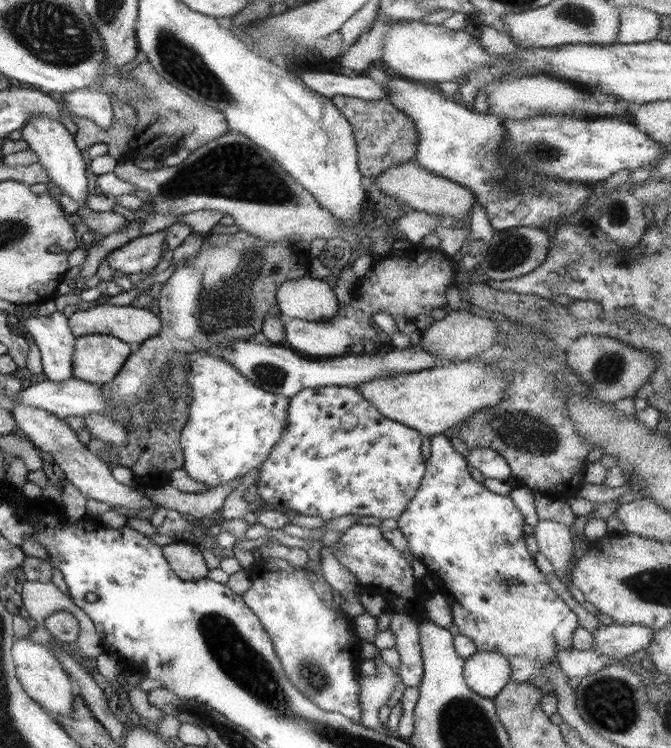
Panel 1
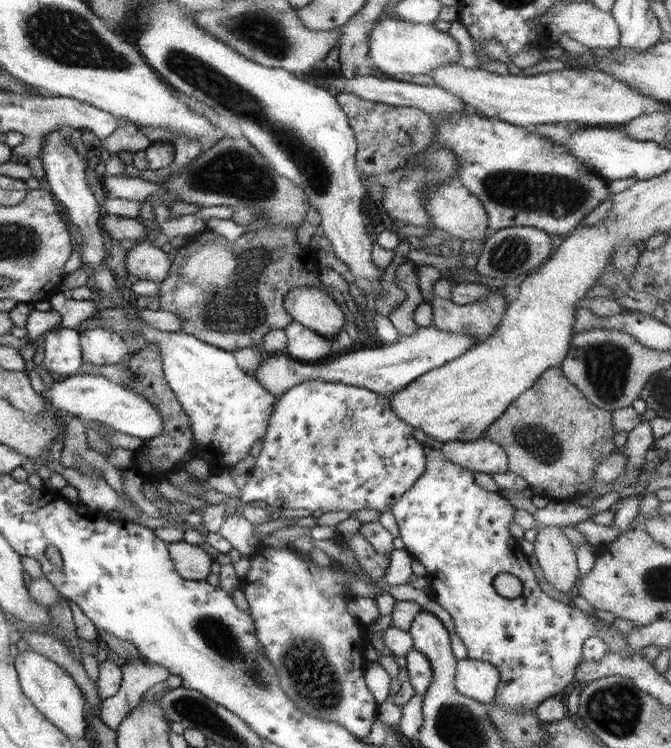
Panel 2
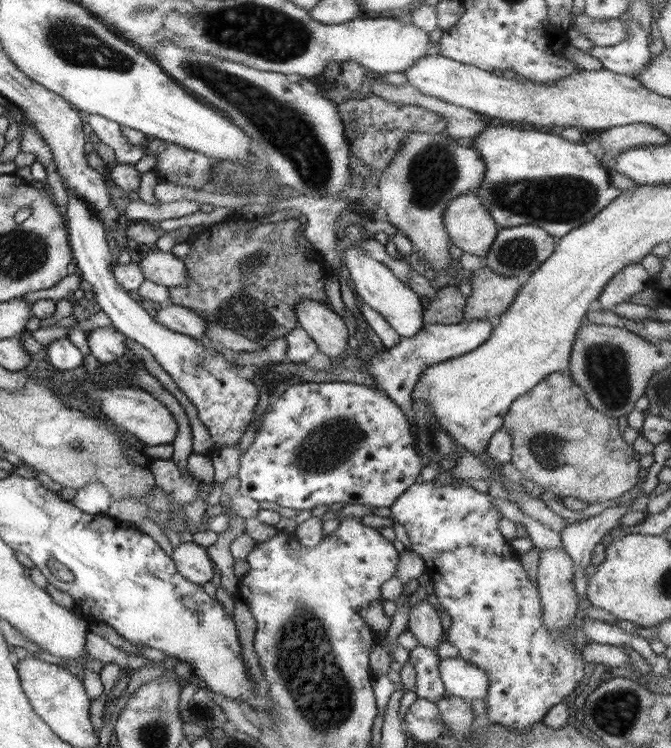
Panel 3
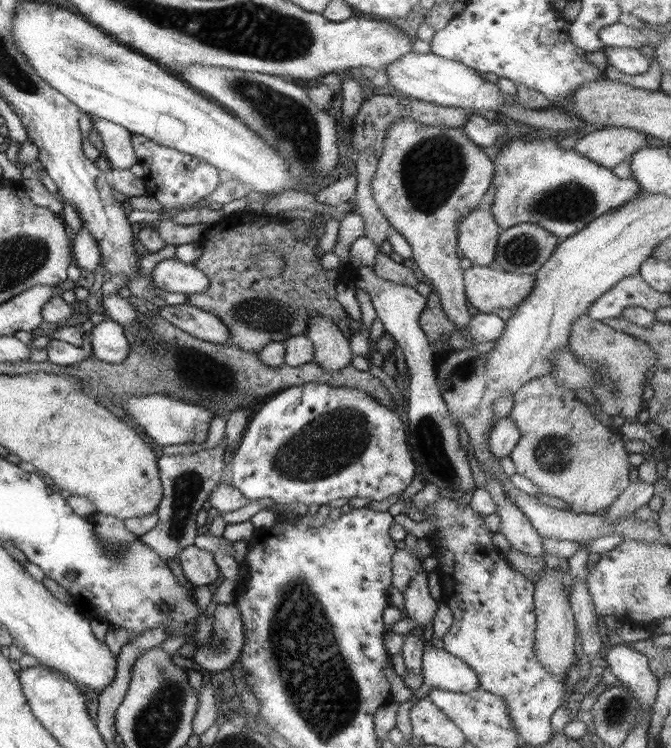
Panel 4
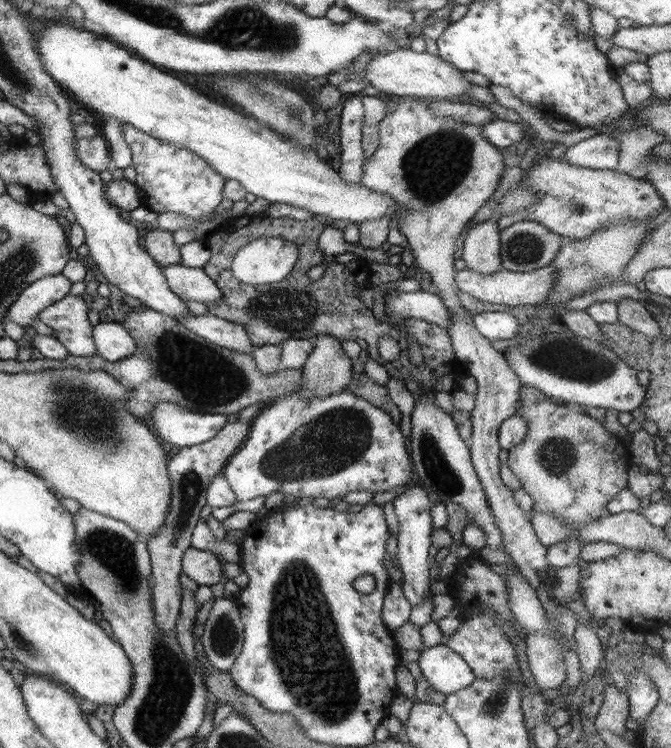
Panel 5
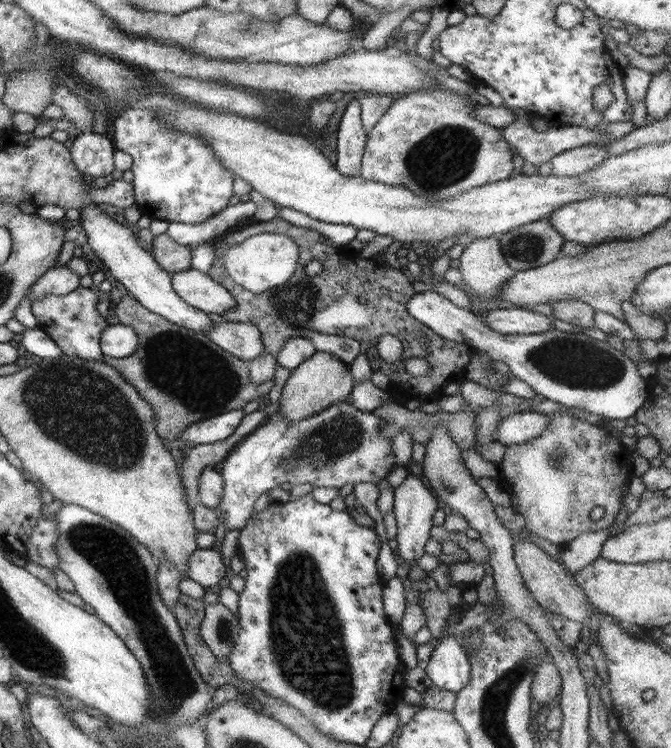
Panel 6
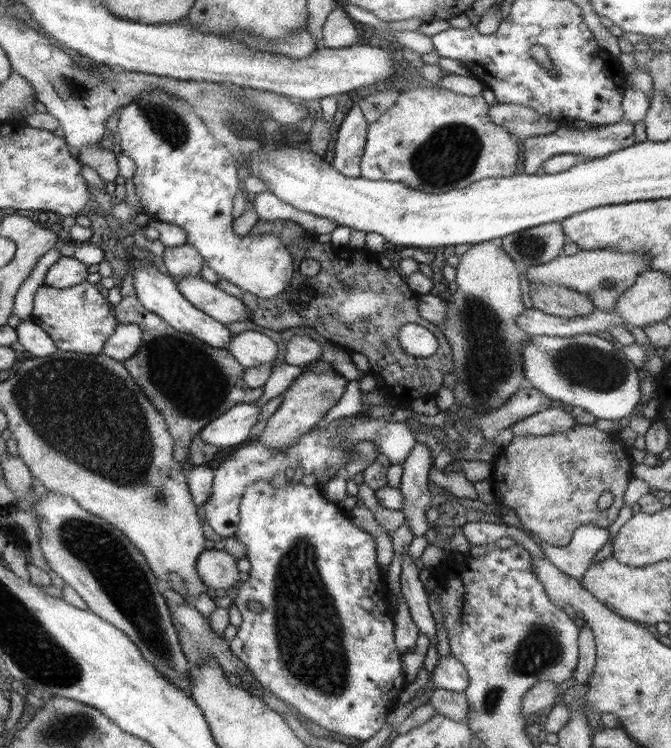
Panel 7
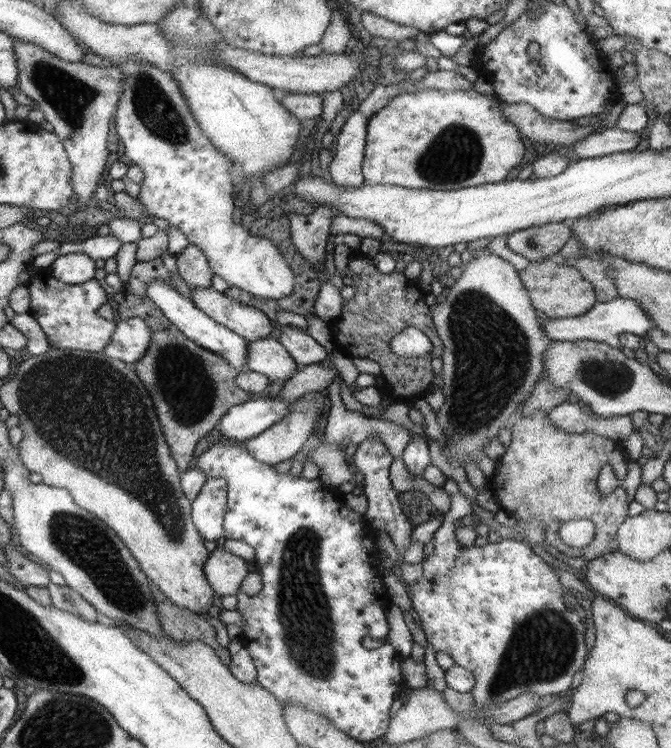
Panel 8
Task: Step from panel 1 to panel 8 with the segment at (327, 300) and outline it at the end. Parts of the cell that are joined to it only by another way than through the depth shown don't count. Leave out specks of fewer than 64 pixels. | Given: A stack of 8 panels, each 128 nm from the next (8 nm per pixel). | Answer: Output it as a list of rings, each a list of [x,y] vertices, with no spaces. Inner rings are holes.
[[[325,388],[319,392],[311,392],[311,394],[303,394],[298,400],[289,406],[289,414],[283,416],[281,420],[277,420],[275,424],[271,424],[267,430],[263,430],[261,434],[257,434],[253,438],[244,442],[248,453],[258,462],[273,467],[281,462],[293,457],[301,450],[301,446],[305,444],[317,418],[319,418],[322,407],[325,406]]]

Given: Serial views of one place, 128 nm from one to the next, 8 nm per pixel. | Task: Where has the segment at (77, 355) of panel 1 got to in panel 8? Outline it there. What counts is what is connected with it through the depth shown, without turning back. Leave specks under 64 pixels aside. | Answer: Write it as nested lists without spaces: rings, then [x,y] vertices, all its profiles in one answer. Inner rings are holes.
[[[141,318],[121,319],[114,323],[113,333],[102,352],[105,356],[125,364],[137,362],[151,340],[151,331]]]

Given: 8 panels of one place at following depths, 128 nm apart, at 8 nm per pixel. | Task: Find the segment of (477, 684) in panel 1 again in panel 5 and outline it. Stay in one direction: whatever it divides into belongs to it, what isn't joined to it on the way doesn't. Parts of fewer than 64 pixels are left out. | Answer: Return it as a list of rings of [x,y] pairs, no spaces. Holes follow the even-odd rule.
[[[441,642],[421,649],[417,664],[425,681],[444,695],[464,689],[476,679],[461,656]]]

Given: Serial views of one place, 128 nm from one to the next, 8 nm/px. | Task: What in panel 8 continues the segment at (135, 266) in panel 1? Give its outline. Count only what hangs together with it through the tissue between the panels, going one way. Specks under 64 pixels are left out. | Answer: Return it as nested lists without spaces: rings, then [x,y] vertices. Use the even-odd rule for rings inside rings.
[[[211,287],[193,288],[191,297],[191,302],[205,316],[212,318],[217,324],[222,324],[246,341],[270,336],[271,330],[275,327],[261,310],[247,306],[246,301],[238,297],[227,298]]]

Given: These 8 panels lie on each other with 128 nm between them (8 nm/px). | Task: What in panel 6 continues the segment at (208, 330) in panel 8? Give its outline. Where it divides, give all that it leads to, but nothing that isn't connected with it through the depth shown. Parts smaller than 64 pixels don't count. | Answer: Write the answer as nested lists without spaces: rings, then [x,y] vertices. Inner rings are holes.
[[[89,202],[87,206],[83,206],[83,208],[79,210],[79,213],[81,213],[81,226],[85,232],[87,238],[86,241],[94,255],[101,259],[103,266],[105,266],[111,277],[125,287],[125,290],[127,290],[131,298],[135,299],[149,312],[161,316],[165,320],[169,320],[169,322],[173,322],[173,324],[177,324],[177,326],[181,328],[193,330],[193,332],[199,332],[199,334],[207,334],[207,330],[211,328],[211,324],[213,323],[211,322],[211,319],[207,317],[206,313],[189,306],[186,302],[183,302],[183,300],[173,292],[170,282],[171,275],[164,272],[157,262],[153,260],[153,257],[143,250],[141,246],[138,246],[137,236],[131,228],[116,221],[114,216],[108,216],[107,213],[100,210],[99,205],[91,204],[91,202]]]

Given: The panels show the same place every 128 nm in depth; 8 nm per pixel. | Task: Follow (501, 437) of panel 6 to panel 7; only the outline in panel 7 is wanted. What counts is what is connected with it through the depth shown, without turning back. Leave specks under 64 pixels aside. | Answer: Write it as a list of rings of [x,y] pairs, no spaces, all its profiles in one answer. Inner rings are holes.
[[[549,407],[537,412],[510,426],[512,438],[521,436],[545,436],[559,432],[567,432],[571,426],[575,426],[575,418],[569,413],[569,408]]]

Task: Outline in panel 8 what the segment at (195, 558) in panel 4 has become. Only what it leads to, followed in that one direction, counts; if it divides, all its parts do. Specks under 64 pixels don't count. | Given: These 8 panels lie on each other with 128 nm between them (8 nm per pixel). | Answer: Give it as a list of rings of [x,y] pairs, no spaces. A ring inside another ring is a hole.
[[[224,549],[211,551],[203,564],[204,577],[219,598],[237,594],[247,573],[246,561]]]

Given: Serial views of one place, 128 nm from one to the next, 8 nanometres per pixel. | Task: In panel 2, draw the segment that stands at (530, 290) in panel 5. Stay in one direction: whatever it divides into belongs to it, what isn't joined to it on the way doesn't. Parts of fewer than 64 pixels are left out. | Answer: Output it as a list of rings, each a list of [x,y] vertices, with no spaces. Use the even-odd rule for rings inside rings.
[[[489,291],[479,301],[453,304],[449,299],[442,299],[432,293],[428,304],[432,308],[432,323],[441,331],[449,333],[465,333],[473,337],[475,342],[483,340],[495,329],[505,312],[505,297]]]

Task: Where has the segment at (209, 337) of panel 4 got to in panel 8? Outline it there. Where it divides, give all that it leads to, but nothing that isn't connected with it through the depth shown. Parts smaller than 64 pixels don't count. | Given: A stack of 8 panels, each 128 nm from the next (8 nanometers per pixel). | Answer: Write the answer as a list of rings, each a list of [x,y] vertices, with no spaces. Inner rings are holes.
[[[270,336],[247,340],[245,368],[267,376],[268,382],[287,380],[299,369],[285,348]]]

